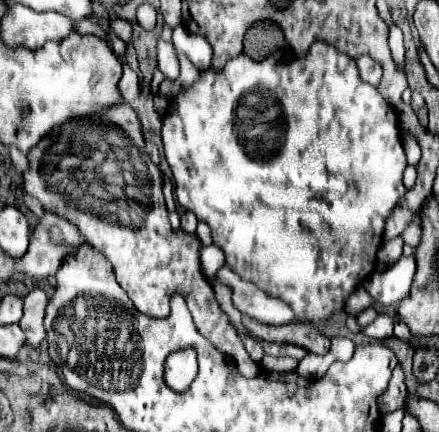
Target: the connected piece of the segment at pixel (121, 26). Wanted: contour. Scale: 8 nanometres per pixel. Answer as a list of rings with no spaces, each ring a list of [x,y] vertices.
[[[115,17],[109,19],[109,31],[115,33],[117,37],[121,37],[125,43],[129,43],[129,39],[131,39],[131,25],[123,19],[115,19]]]

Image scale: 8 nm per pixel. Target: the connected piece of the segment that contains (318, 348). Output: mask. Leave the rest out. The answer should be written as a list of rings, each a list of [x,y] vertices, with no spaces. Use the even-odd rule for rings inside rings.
[[[243,315],[243,325],[253,337],[257,337],[261,341],[295,343],[315,355],[325,355],[331,345],[329,337],[319,333],[311,323],[303,323],[303,321],[295,321],[295,323],[289,323],[283,327],[269,327],[269,325],[263,325],[263,323],[253,321],[251,317]]]

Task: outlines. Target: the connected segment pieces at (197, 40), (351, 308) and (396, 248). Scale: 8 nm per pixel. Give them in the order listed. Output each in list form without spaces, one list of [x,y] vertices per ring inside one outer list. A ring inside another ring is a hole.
[[[177,27],[173,31],[173,45],[175,49],[179,49],[181,53],[187,55],[187,59],[199,69],[205,71],[211,67],[211,57],[213,57],[213,47],[209,45],[209,41],[205,41],[205,37],[193,35],[189,33],[185,27]]]
[[[357,287],[345,301],[345,311],[349,315],[359,315],[361,311],[365,311],[371,305],[371,297],[363,287]]]
[[[400,237],[385,240],[377,252],[377,262],[379,265],[391,265],[395,263],[403,253],[404,243]]]

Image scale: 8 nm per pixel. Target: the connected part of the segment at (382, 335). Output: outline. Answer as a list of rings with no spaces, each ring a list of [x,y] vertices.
[[[377,315],[377,319],[363,329],[363,335],[371,337],[371,339],[379,339],[379,341],[389,339],[393,335],[393,317]]]

